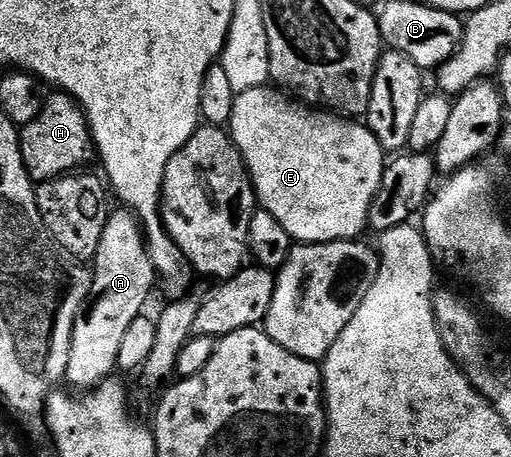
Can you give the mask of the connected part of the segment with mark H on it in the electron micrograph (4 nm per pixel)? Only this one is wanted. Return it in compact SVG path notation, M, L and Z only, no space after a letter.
M52 91L45 96L44 109L30 124L20 129L20 146L22 147L22 163L26 163L26 171L32 176L33 182L39 183L59 177L62 173L79 170L88 160L93 160L94 146L92 132L88 126L88 116L75 99L68 93Z

